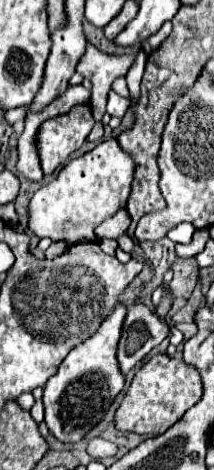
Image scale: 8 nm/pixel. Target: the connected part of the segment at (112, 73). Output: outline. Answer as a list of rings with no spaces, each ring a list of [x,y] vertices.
[[[87,43],[85,55],[77,65],[77,71],[87,77],[93,83],[91,89],[91,109],[93,109],[93,119],[101,121],[105,115],[105,103],[107,103],[107,93],[111,91],[111,83],[127,75],[129,67],[135,61],[135,53],[129,55],[109,55]]]

